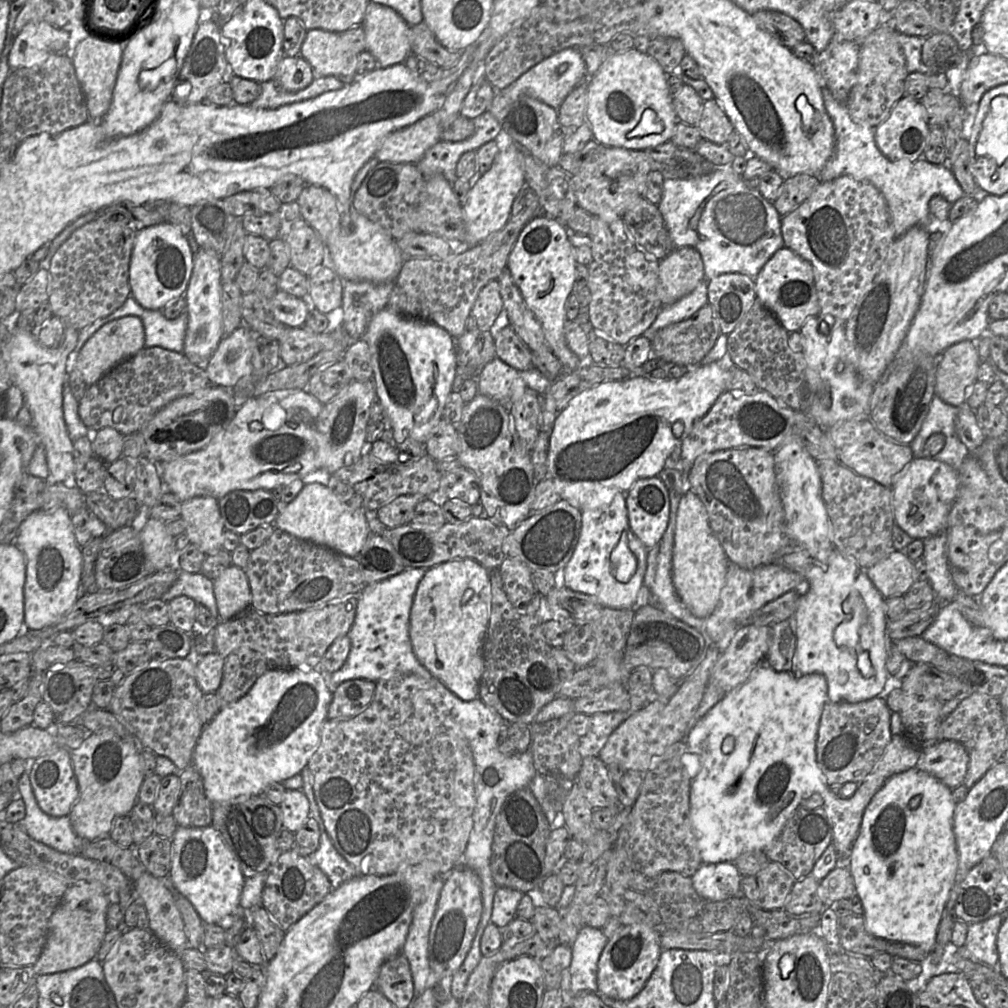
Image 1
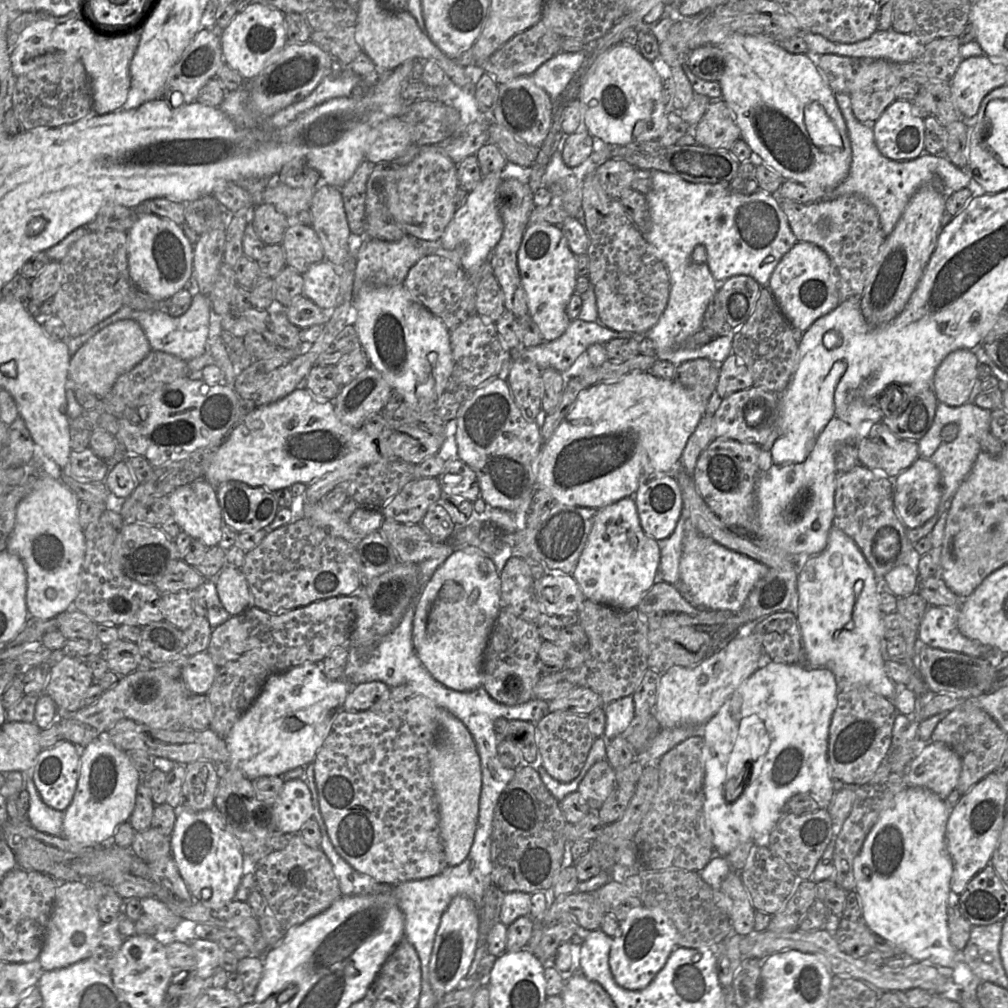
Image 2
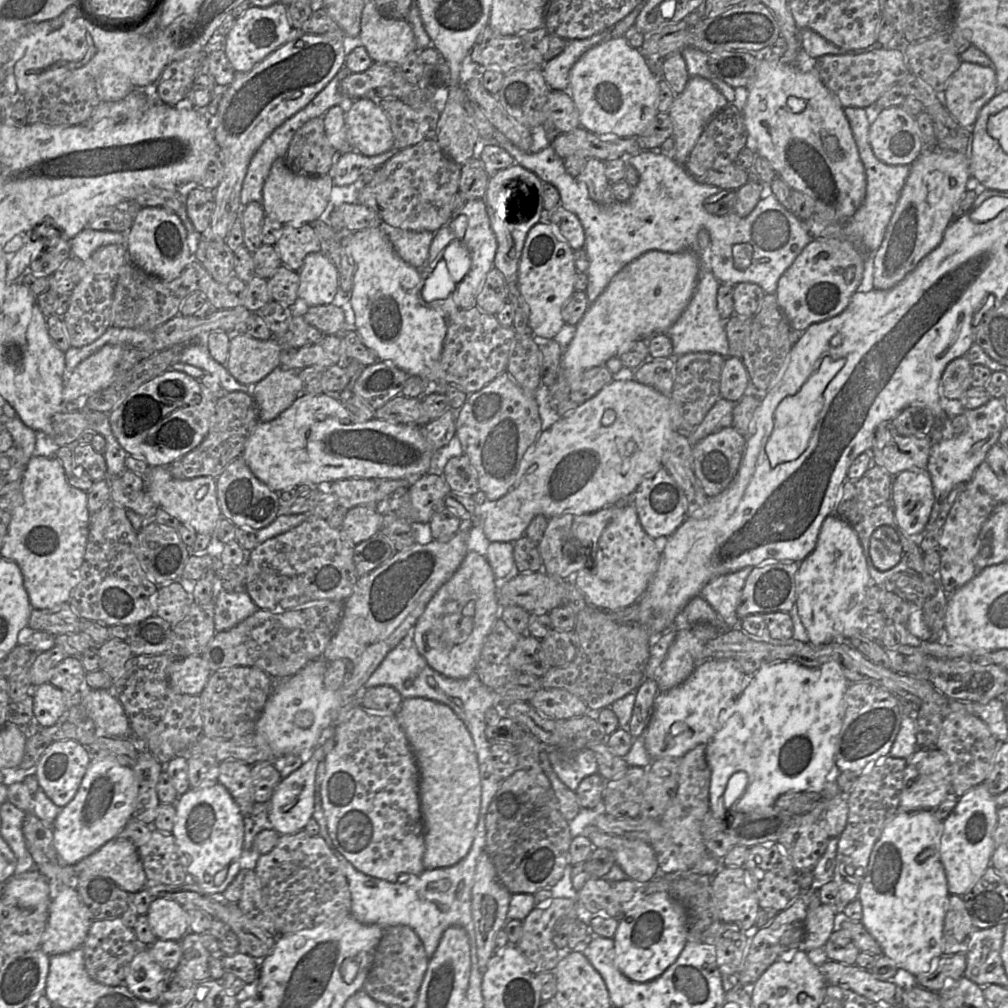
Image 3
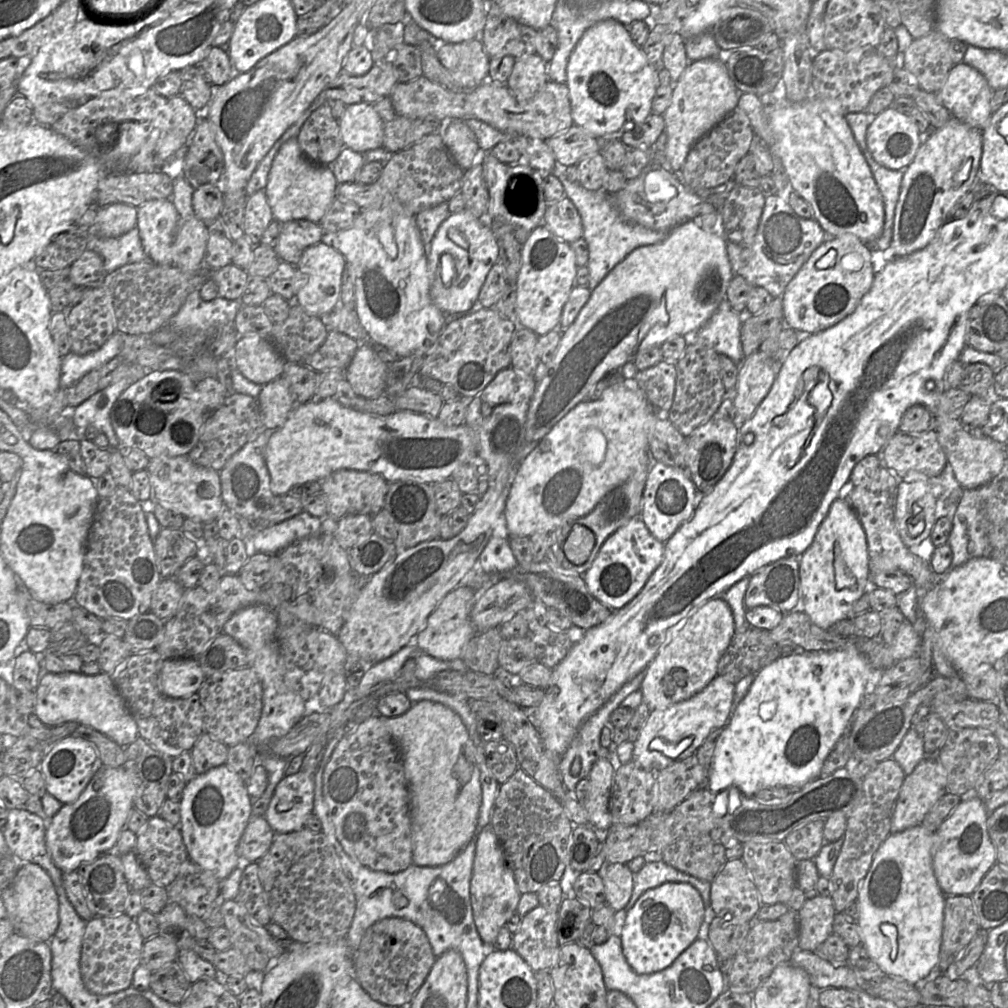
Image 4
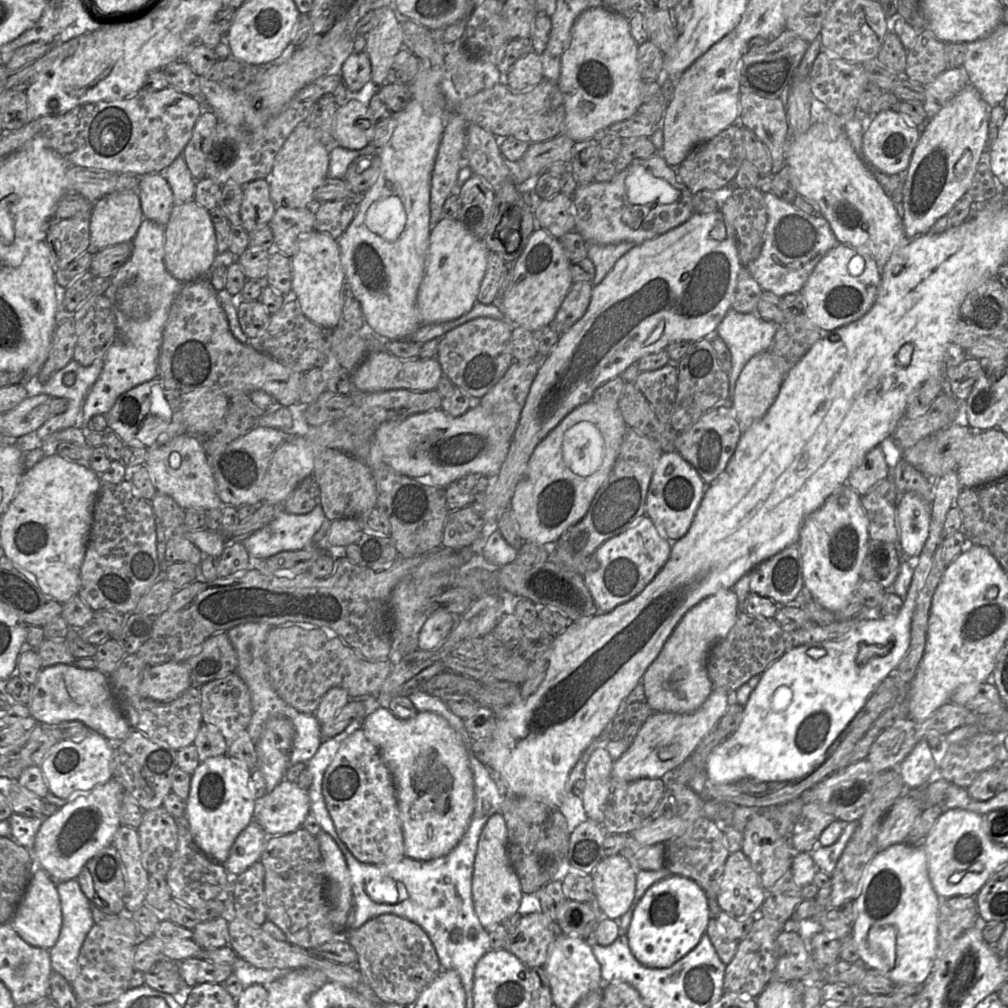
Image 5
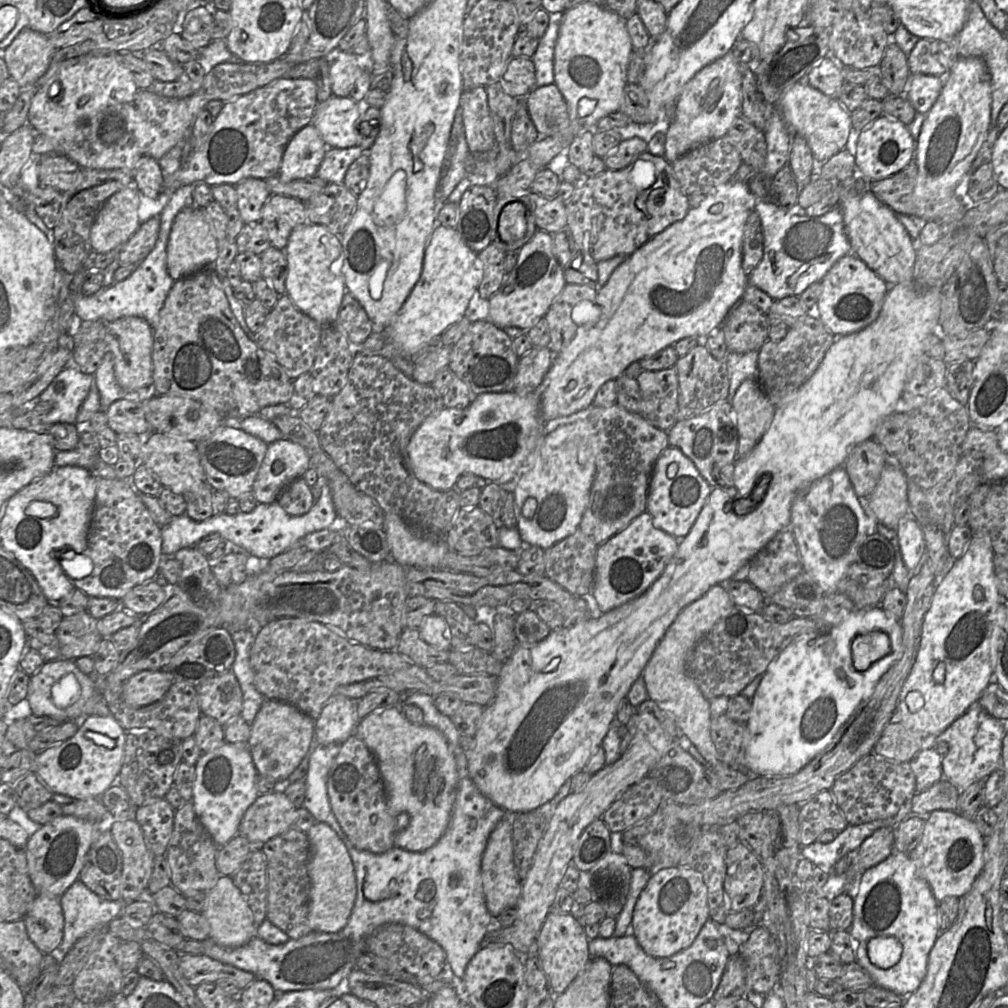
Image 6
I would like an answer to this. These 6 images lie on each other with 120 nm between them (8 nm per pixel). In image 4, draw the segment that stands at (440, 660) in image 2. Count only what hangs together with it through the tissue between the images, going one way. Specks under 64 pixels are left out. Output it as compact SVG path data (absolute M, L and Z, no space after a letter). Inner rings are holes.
M459 585L429 615L424 628L416 635L417 647L425 654L443 661L460 659L468 642L478 634L471 622L470 611L478 596L466 585Z

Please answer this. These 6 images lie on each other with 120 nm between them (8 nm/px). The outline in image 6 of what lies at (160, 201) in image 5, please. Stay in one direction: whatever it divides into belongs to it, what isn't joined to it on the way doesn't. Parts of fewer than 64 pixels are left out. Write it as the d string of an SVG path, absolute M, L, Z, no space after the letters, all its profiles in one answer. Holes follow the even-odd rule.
M142 157L133 172L133 185L140 194L156 199L164 191L164 176L157 160Z

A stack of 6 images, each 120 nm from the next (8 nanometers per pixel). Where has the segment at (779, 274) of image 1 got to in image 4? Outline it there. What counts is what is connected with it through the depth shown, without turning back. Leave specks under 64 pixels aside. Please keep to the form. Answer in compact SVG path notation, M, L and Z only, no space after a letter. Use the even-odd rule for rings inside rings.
M852 234L834 237L818 246L782 295L783 317L787 326L795 331L817 333L851 314L875 279L871 254L869 245Z

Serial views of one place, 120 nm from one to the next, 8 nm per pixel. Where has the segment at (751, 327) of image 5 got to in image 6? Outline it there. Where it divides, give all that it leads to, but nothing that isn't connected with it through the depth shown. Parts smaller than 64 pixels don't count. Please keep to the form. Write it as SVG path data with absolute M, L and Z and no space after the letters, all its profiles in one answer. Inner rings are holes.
M750 351L739 354L729 352L726 357L726 364L730 379L728 401L733 401L737 389L741 383L750 378L757 378L758 376L758 356L759 351Z

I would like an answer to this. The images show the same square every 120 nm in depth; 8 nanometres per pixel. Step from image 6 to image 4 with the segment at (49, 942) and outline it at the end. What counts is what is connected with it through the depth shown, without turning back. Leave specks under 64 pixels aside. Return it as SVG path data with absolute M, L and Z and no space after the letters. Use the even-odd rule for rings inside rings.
M23 863L11 883L1 892L15 932L35 941L49 942L59 926L59 902L48 873L34 863Z

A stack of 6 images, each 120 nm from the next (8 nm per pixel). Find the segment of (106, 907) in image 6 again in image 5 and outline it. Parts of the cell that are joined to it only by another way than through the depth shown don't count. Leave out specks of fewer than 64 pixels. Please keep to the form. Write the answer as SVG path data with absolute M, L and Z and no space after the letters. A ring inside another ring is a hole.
M76 879L56 883L61 909L62 927L56 944L49 950L53 971L62 975L71 985L77 975L78 957L83 943L94 925L90 901Z

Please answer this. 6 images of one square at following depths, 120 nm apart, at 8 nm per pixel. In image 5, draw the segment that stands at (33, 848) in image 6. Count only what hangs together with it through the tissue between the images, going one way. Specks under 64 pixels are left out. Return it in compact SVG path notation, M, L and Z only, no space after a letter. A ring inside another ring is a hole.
M111 778L88 793L69 799L55 815L44 819L34 844L36 867L45 870L55 883L77 879L91 858L113 845L115 834L121 826L120 807L125 793L121 782Z

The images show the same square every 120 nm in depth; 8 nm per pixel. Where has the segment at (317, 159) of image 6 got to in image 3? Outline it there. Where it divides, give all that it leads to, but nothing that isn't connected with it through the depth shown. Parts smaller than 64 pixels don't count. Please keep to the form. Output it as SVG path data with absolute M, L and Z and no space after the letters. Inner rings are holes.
M284 158L276 159L270 169L262 191L265 215L282 224L301 225L319 219L323 213L332 211L331 191L334 186L330 173L306 175L294 173Z

